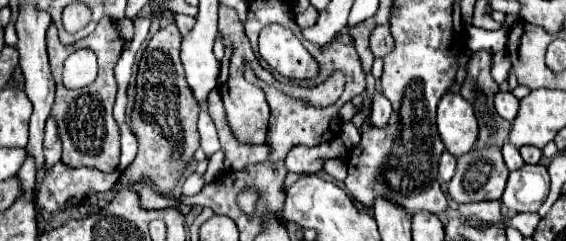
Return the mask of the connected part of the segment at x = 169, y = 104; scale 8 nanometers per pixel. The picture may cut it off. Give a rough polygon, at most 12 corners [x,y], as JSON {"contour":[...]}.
{"contour":[[174,24],[140,62],[120,184],[170,194],[200,146]]}

